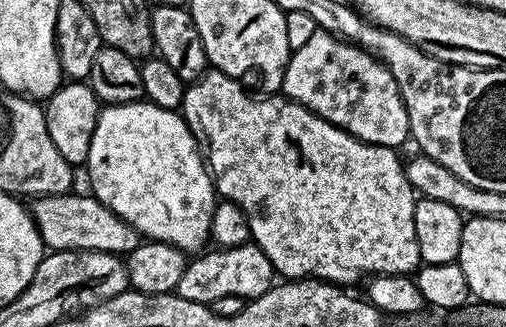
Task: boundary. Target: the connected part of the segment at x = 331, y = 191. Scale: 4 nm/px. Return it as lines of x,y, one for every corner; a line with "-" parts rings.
210,68
196,81
186,84
185,94
181,99
179,110
185,118
191,135
197,141
202,157
205,158
210,177
213,178
213,188
218,198
234,201
243,211
243,215
249,224
249,236
252,244
258,245
271,259
274,270
282,273
285,279
316,279
327,281
342,287
349,287
352,281
360,279
364,273
368,275
380,275
382,273
412,274
422,264
419,255
419,239
415,239
415,192
408,182
403,168
403,161
396,157
394,150
388,145
368,145
365,141
351,136
347,131
335,127
329,121
325,121
317,113
313,113
307,107
303,107
297,101
291,101
284,95
256,95
248,97
240,89
238,78
228,77
227,74

